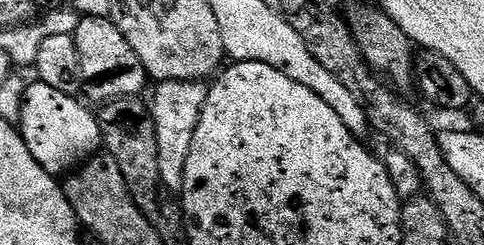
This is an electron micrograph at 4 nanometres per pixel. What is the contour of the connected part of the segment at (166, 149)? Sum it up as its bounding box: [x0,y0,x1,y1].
[150,81,209,193]

